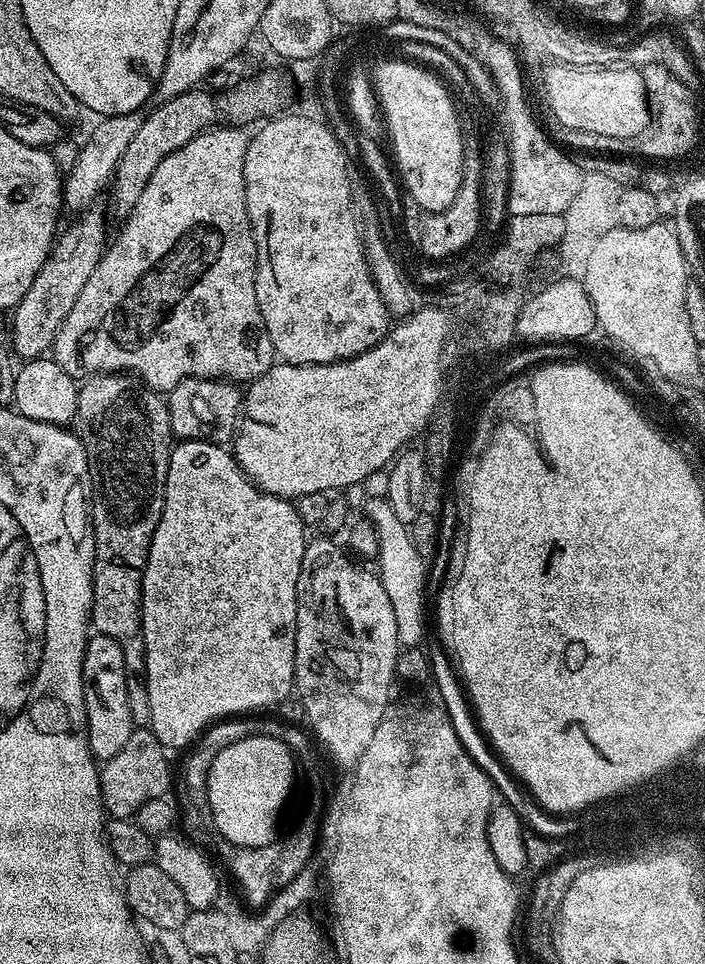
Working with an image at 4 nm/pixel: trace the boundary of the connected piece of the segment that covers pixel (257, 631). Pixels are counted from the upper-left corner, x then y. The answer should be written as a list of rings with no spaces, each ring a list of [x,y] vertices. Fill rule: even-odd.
[[[181,440],[169,451],[162,518],[157,522],[150,542],[140,603],[140,621],[144,635],[142,679],[150,698],[150,730],[160,739],[165,749],[187,749],[213,722],[251,713],[251,708],[268,708],[271,704],[286,699],[288,692],[290,696],[296,675],[296,583],[302,570],[302,554],[306,543],[304,532],[306,525],[302,518],[298,518],[295,503],[282,496],[271,496],[257,488],[240,471],[240,463],[227,447],[210,440]]]

